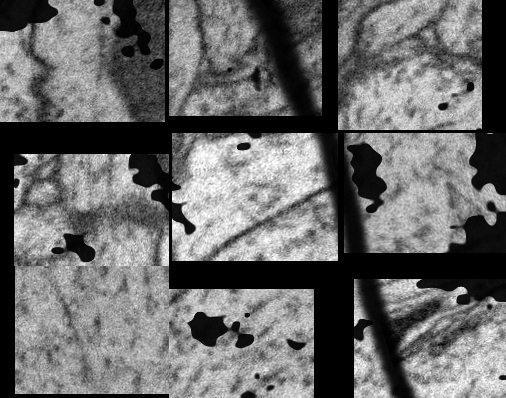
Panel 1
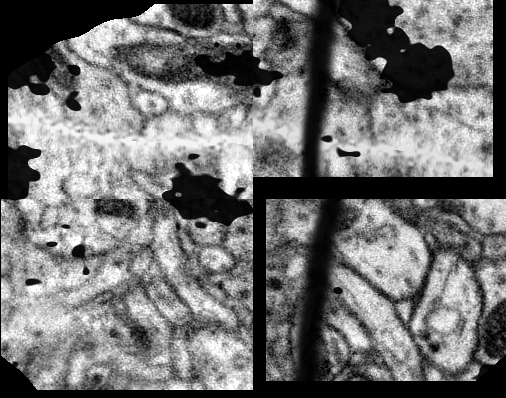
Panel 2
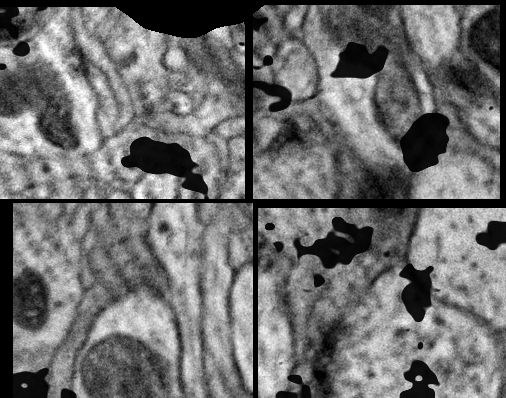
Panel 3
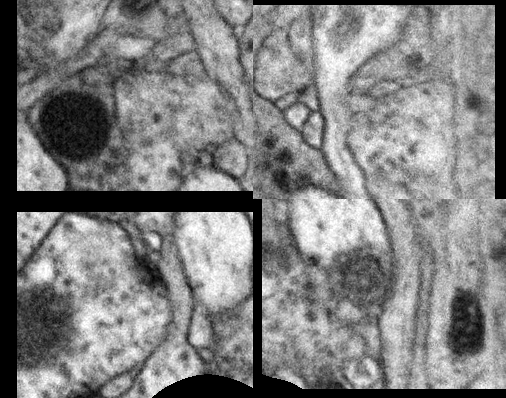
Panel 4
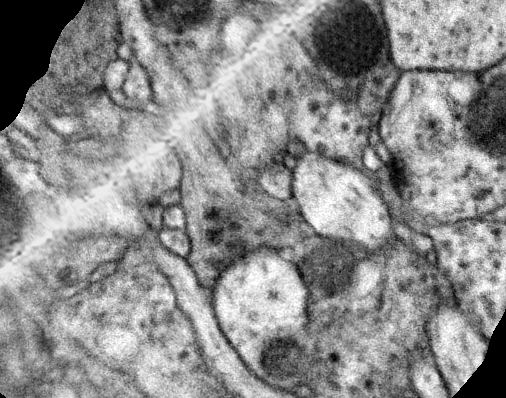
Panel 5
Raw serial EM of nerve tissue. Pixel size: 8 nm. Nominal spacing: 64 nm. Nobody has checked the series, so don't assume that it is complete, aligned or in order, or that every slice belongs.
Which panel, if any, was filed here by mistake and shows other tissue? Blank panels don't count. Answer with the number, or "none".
1

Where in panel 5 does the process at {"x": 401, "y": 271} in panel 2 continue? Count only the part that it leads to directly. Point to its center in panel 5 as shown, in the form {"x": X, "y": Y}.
{"x": 340, "y": 199}

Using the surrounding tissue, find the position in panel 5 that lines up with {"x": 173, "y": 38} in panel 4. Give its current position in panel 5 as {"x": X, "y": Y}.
{"x": 197, "y": 59}

